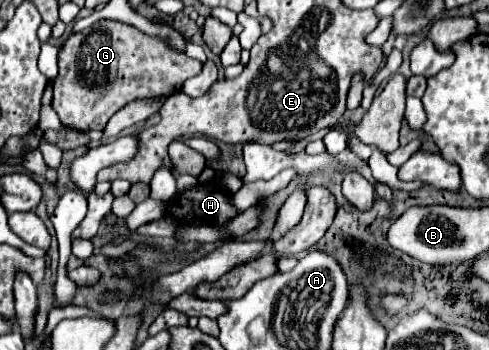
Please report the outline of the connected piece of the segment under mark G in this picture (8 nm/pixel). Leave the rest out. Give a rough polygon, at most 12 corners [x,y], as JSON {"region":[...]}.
{"region":[[99,20],[59,52],[53,110],[103,130],[137,98],[179,92],[203,62]]}

